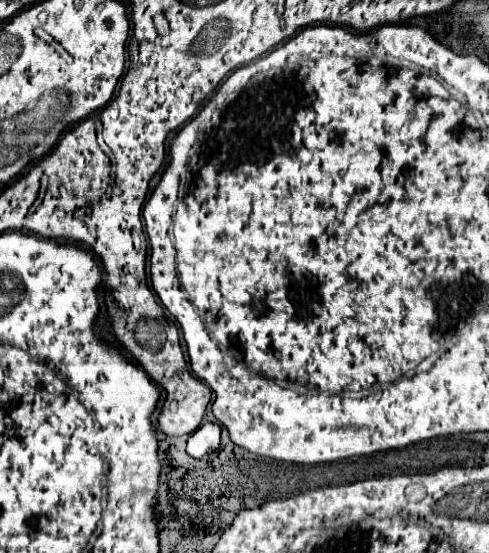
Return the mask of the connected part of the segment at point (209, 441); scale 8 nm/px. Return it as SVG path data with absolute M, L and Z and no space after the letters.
M203 423L193 435L187 439L187 453L195 459L201 459L209 451L215 451L219 447L221 429L217 423Z

